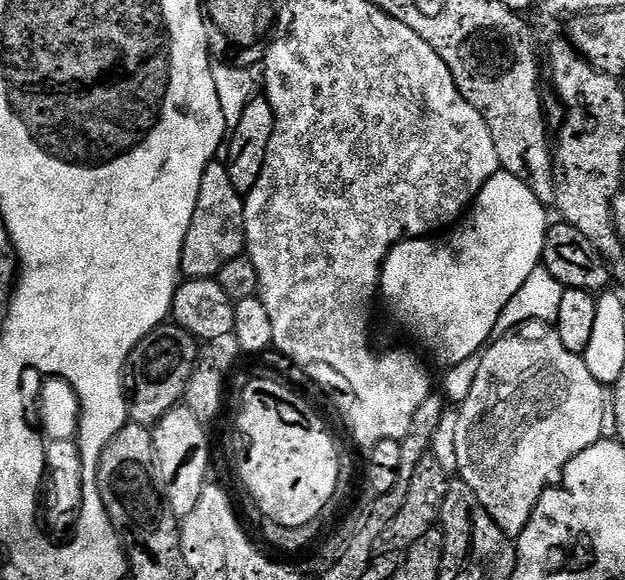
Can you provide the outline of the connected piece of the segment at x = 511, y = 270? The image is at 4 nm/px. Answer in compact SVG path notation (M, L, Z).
M503 171L498 172L488 180L486 187L482 187L482 191L477 195L476 200L472 202L463 220L451 230L451 233L453 232L452 238L441 236L439 239L403 241L389 251L388 257L385 259L384 266L380 272L379 296L382 298L382 301L388 304L388 309L392 312L393 319L406 332L420 337L421 343L444 364L444 367L451 367L462 363L466 359L477 356L493 340L496 324L506 307L506 303L510 303L510 299L514 299L514 295L518 295L518 287L522 287L522 283L526 283L526 279L530 279L530 271L534 271L541 264L544 255L544 240L548 234L550 224L548 213L549 210L534 195L534 191L530 191L530 187L526 187L526 183L522 183L522 179L514 179L514 175Z

